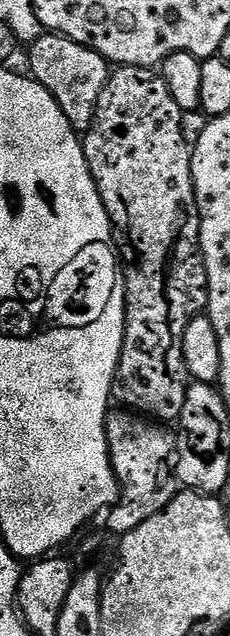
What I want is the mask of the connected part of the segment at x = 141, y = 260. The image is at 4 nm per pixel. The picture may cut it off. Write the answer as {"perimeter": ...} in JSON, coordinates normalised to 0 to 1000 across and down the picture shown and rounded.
{"perimeter":[[[526,104],[478,112],[457,138],[422,157],[413,186],[357,219],[370,252],[387,258],[404,283],[422,289],[422,302],[457,321],[457,333],[483,347],[491,381],[509,388],[513,410],[526,414],[526,436],[535,448],[552,453],[552,517],[535,522],[535,546],[517,575],[500,580],[500,602],[483,607],[483,616],[496,631],[522,640],[591,646],[709,667],[757,665],[787,654],[787,642],[804,642],[822,590],[804,579],[796,530],[822,503],[878,495],[900,484],[900,425],[883,418],[883,401],[865,390],[865,329],[848,319],[848,297],[830,275],[835,231],[817,230],[787,208],[796,181],[800,175],[778,171],[770,157],[752,157],[704,115],[635,104]]]}

